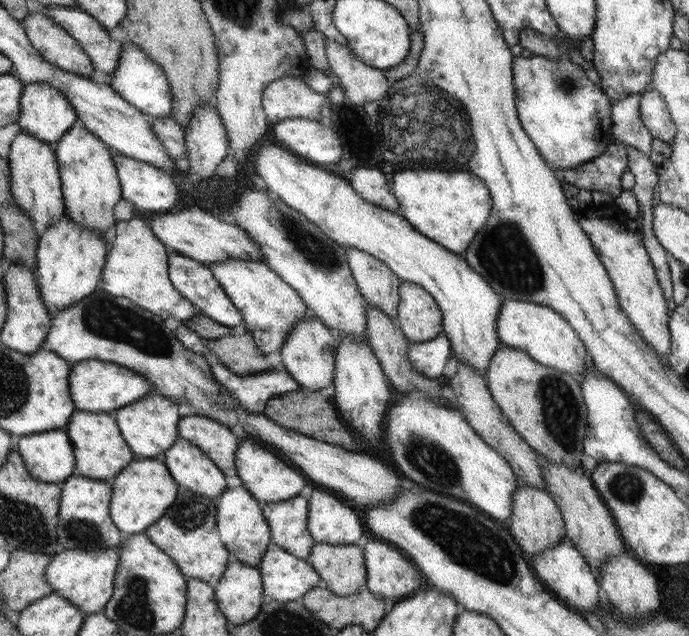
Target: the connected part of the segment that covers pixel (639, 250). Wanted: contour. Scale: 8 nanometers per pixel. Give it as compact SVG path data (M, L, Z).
M578 218L584 231L590 236L591 243L599 254L599 259L607 269L607 274L615 286L620 306L636 326L641 337L656 350L660 358L666 359L670 352L670 333L668 332L668 302L658 286L654 266L642 246L642 234L624 228L624 224L608 218Z

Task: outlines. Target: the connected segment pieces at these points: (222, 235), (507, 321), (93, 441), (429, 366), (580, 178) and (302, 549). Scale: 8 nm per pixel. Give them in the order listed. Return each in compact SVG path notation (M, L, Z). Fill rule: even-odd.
M190 205L176 212L160 212L150 218L151 229L156 238L168 245L176 253L186 255L204 265L222 263L234 259L234 261L262 261L262 252L258 244L248 236L246 230L234 224L226 224L213 216L209 209L202 205Z
M504 298L497 318L497 330L501 344L522 350L534 361L560 372L567 372L575 379L580 378L587 366L594 364L583 339L579 337L571 323L563 315L552 310L552 307Z
M75 410L68 425L67 434L75 447L76 469L74 474L107 482L112 478L113 481L134 460L134 454L124 442L113 413Z
M440 335L426 342L411 343L408 346L408 358L413 367L433 379L442 375L452 352L447 335Z
M612 142L599 157L575 169L556 169L566 182L588 190L608 192L615 200L622 190L620 177L628 170L626 144Z
M300 496L288 501L266 502L262 507L270 526L271 542L284 547L296 558L308 558L316 542L306 528L306 516L310 516L306 498Z

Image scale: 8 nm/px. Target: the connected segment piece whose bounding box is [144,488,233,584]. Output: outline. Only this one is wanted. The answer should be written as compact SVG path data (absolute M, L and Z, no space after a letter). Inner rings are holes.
M180 488L178 494L167 512L144 533L160 550L171 555L185 576L215 584L226 572L233 557L220 538L214 500L190 493L185 488Z

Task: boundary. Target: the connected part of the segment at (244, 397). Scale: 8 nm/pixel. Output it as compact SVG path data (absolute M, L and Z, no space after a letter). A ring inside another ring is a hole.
M214 360L210 361L210 365L216 380L228 387L233 397L253 413L262 415L267 401L300 389L299 382L288 371L272 369L260 374L239 375Z

